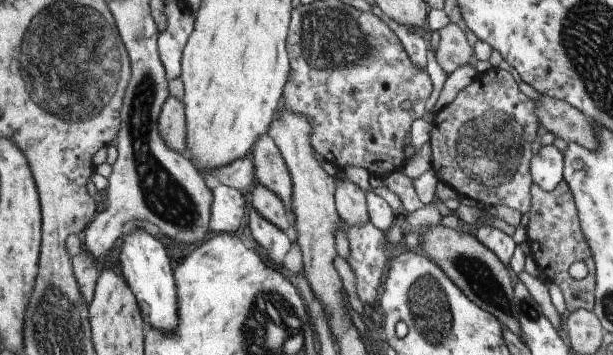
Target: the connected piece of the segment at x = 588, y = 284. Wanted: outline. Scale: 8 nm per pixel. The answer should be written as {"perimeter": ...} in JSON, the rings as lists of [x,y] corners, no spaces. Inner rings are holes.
{"perimeter":[[[563,182],[551,192],[542,190],[537,184],[531,186],[531,210],[529,210],[529,226],[526,228],[528,244],[531,256],[540,271],[541,277],[546,282],[553,282],[563,292],[567,310],[576,311],[585,309],[594,310],[595,261],[591,248],[585,242],[585,236],[581,232],[578,210],[573,200],[571,189],[567,182]],[[573,262],[584,262],[588,268],[588,274],[581,280],[574,279],[569,274],[569,268]]]}

